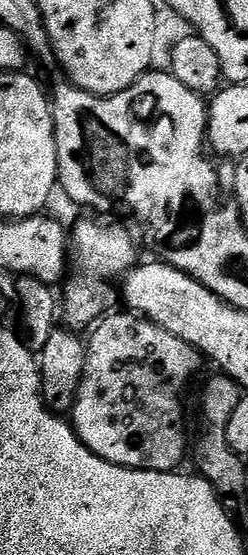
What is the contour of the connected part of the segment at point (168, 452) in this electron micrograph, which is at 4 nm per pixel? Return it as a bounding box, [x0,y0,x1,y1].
[70,311,202,473]

